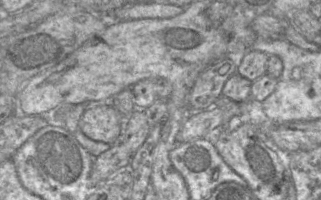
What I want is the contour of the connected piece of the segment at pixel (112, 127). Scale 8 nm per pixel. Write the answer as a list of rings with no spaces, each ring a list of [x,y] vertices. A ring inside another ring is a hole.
[[[101,105],[86,109],[79,121],[79,130],[88,138],[114,143],[121,134],[122,115],[112,106]]]

